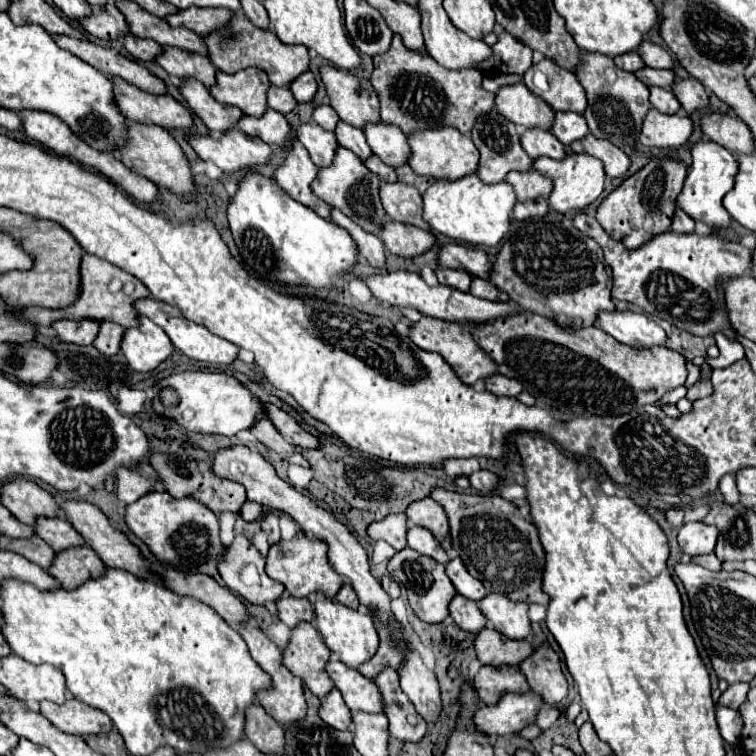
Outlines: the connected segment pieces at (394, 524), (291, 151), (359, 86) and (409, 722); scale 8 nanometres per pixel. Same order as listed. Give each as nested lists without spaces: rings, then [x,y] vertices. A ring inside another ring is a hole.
[[[388,515],[382,521],[376,521],[368,527],[368,535],[378,541],[384,539],[390,543],[396,551],[402,551],[406,547],[406,533],[408,533],[408,517],[402,515]]]
[[[292,139],[288,147],[288,157],[274,171],[274,179],[288,195],[292,195],[292,199],[296,199],[298,203],[304,203],[320,217],[328,219],[330,207],[310,191],[310,183],[314,181],[316,173],[318,173],[318,167],[310,163],[308,151],[302,147],[298,139]]]
[[[334,65],[320,67],[320,77],[324,81],[330,105],[342,121],[354,127],[380,121],[378,95],[368,79],[346,73]]]
[[[384,667],[374,679],[376,687],[382,693],[384,713],[390,721],[388,729],[392,737],[400,741],[420,741],[426,733],[426,721],[422,715],[416,713],[410,699],[402,693],[398,683],[398,671],[392,667]]]

